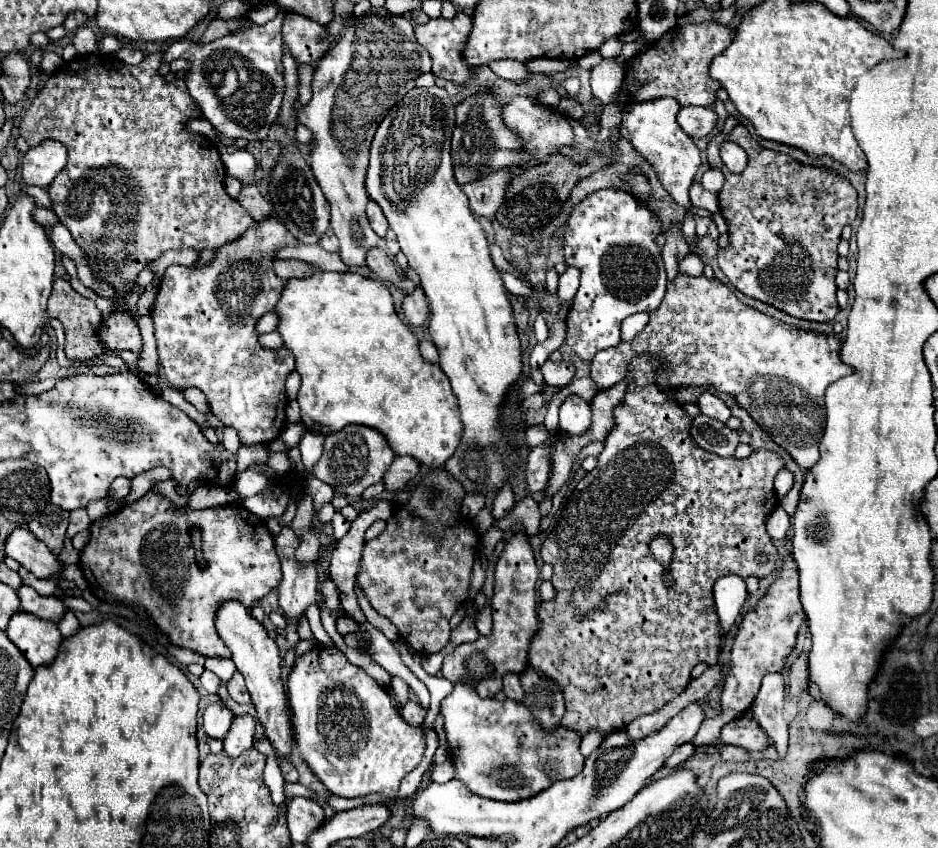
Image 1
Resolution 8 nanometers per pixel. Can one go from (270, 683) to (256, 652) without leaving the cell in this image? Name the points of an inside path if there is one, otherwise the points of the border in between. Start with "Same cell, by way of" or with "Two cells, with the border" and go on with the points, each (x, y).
Same cell, by way of (269, 683)

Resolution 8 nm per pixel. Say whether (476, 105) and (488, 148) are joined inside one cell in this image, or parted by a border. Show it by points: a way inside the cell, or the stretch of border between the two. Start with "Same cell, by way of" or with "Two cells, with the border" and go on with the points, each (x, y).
Same cell, by way of (482, 126)

